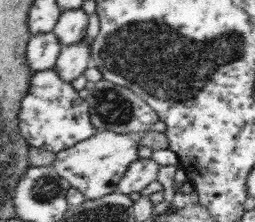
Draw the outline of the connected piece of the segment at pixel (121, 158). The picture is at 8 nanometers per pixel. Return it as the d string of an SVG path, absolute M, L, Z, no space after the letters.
M111 130L99 131L90 138L56 153L52 167L65 178L72 187L79 190L85 200L96 200L112 194L118 189L126 170L132 162L140 159L140 140L135 140L128 133L118 134Z

